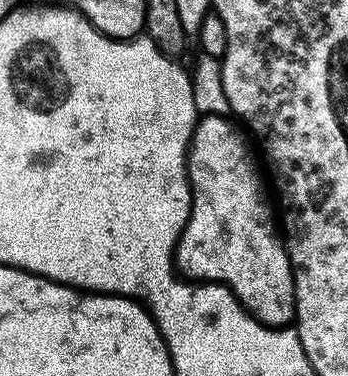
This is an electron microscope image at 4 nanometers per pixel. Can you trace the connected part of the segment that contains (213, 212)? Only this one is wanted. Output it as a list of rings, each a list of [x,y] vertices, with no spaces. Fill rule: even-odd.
[[[205,117],[202,121],[200,118],[194,124],[187,158],[191,190],[189,222],[177,241],[175,265],[186,278],[194,282],[223,285],[231,290],[244,309],[264,325],[285,327],[294,320],[297,307],[293,265],[289,262],[289,253],[275,220],[274,206],[273,209],[269,206],[265,185],[257,174],[257,165],[241,138],[242,130],[226,117]]]

